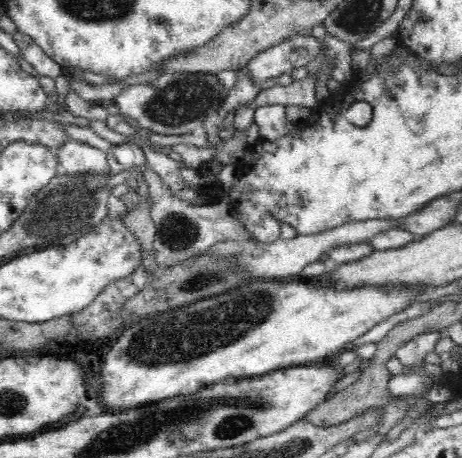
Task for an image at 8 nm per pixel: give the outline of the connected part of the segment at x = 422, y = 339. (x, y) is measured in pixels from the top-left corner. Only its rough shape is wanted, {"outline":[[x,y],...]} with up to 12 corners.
{"outline":[[438,329],[411,338],[396,358],[408,368],[423,367],[424,357],[441,339]]}

